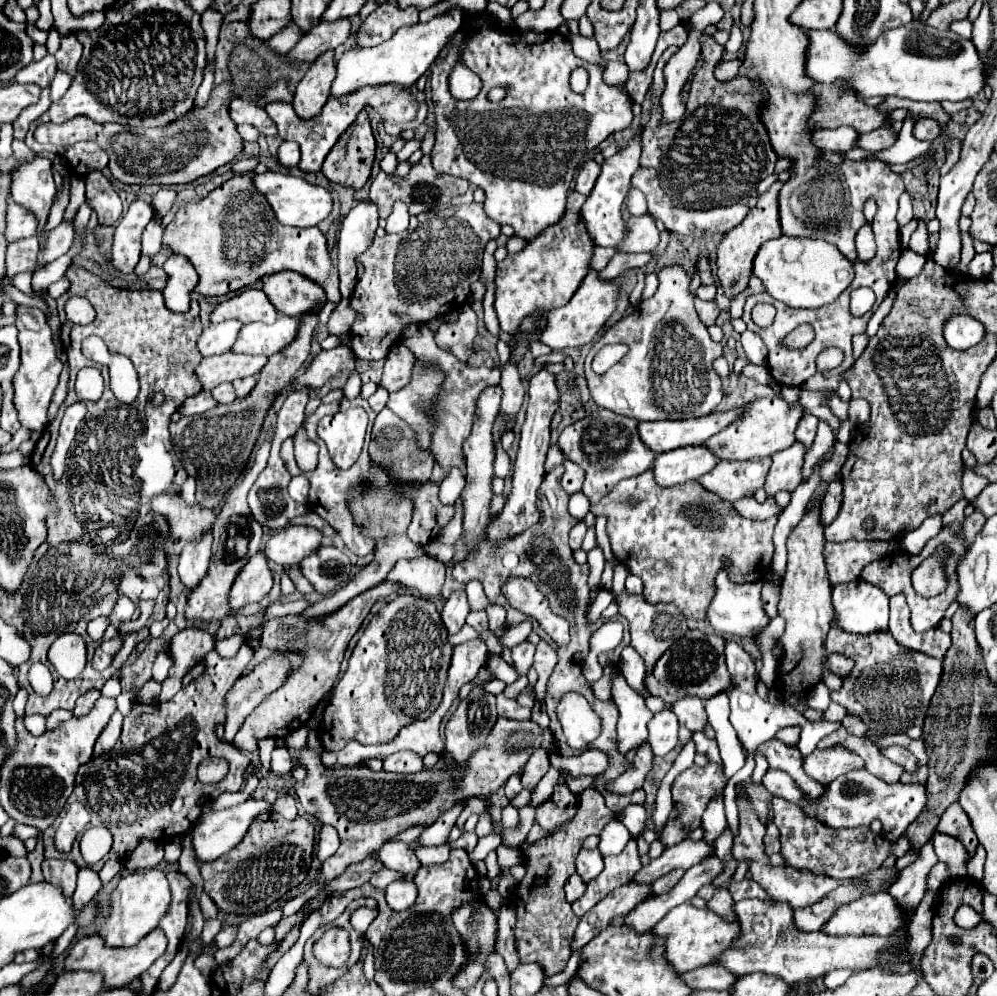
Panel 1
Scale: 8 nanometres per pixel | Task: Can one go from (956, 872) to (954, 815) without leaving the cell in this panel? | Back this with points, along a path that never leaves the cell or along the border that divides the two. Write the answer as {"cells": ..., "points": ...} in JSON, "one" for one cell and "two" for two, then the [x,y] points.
{"cells":"two","points":[[936,831],[946,835],[949,834],[949,836],[960,840],[964,844],[969,858]]}

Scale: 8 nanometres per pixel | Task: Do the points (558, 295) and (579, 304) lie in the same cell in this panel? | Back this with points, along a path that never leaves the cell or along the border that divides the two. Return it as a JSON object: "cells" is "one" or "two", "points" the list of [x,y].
{"cells":"two","points":[[546,320],[547,314],[552,309],[565,306],[569,302],[585,277]]}

